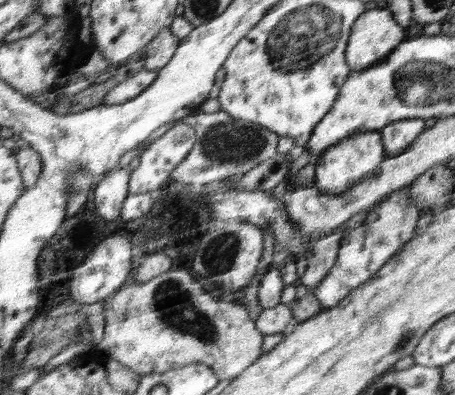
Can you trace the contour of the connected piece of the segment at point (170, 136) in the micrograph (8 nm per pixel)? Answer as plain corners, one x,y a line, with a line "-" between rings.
175,122
163,136
151,142
139,157
139,166
132,171
130,191
133,194
151,193
163,183
169,183
171,172
177,168
196,141
196,131
183,122

